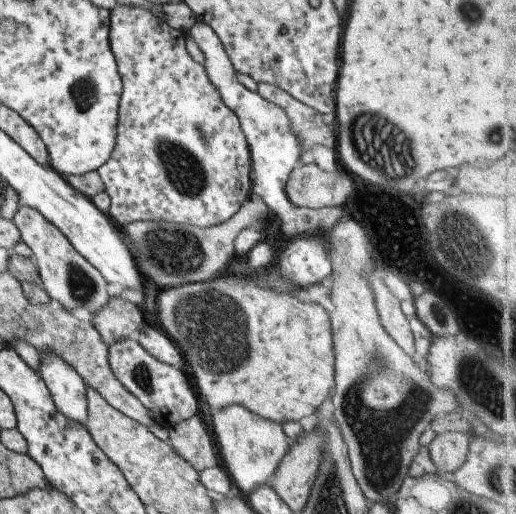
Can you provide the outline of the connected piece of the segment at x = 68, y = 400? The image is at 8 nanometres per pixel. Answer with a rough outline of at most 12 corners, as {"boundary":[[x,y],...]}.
{"boundary":[[40,351],[38,374],[58,412],[84,425],[86,386],[54,353]]}

